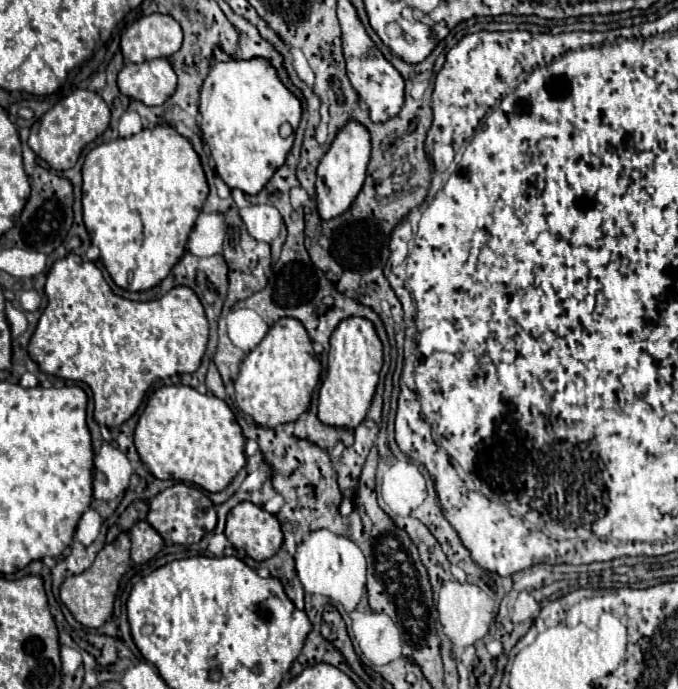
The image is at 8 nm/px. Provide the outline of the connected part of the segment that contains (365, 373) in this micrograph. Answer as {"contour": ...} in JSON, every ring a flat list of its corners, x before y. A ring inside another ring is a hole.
{"contour":[[348,317,338,323,330,335,328,351,328,375,320,387,318,419,324,425,354,429,366,417,370,399,378,385,378,373,382,369,382,343,374,325,364,317]]}

